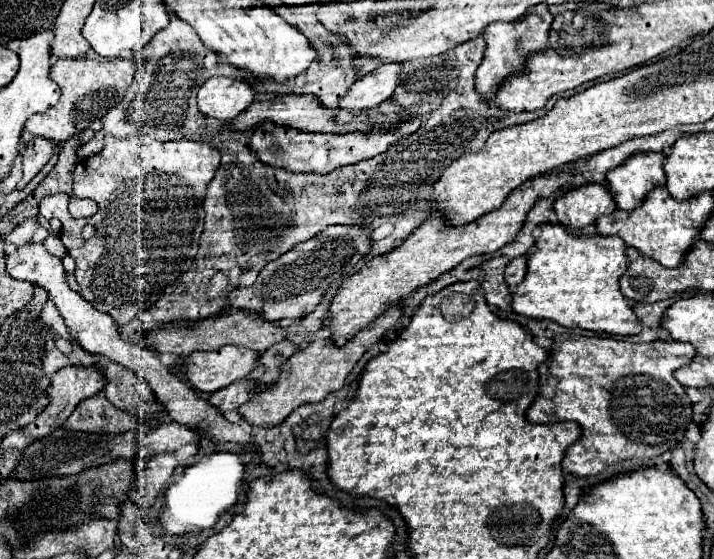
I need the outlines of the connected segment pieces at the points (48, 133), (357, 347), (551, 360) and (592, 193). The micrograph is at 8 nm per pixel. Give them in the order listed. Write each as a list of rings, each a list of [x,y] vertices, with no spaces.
[[[77,58],[77,60],[55,60],[49,72],[49,78],[57,82],[61,88],[59,102],[49,108],[43,114],[35,114],[25,122],[25,130],[31,136],[41,136],[51,142],[65,142],[71,136],[87,130],[93,120],[103,118],[109,108],[113,108],[121,94],[125,92],[125,86],[133,82],[135,76],[135,62],[133,60],[89,60],[89,58]]]
[[[393,306],[389,310],[383,312],[383,316],[379,316],[371,326],[363,328],[361,332],[357,332],[357,336],[353,336],[351,340],[347,340],[345,346],[337,348],[331,344],[331,340],[313,340],[311,344],[307,344],[305,348],[297,350],[283,366],[281,366],[281,376],[275,384],[271,384],[269,388],[265,388],[263,392],[255,392],[247,404],[243,404],[241,408],[237,408],[239,416],[251,424],[251,426],[261,426],[261,428],[271,428],[271,426],[279,426],[295,408],[303,406],[303,404],[313,404],[313,402],[321,402],[329,392],[335,392],[339,388],[343,388],[347,374],[353,370],[353,366],[359,362],[359,358],[367,352],[369,346],[373,346],[391,326],[397,324],[401,316],[401,308]]]
[[[557,334],[553,336],[549,358],[537,368],[539,394],[527,410],[527,420],[545,424],[573,420],[581,426],[581,438],[567,448],[561,462],[569,474],[597,476],[603,468],[621,460],[661,456],[679,446],[693,416],[685,388],[673,376],[693,356],[695,348],[691,344],[675,340],[631,344],[601,336]]]
[[[583,184],[559,196],[553,204],[559,222],[569,230],[581,230],[597,220],[597,216],[613,212],[617,206],[603,184]]]

